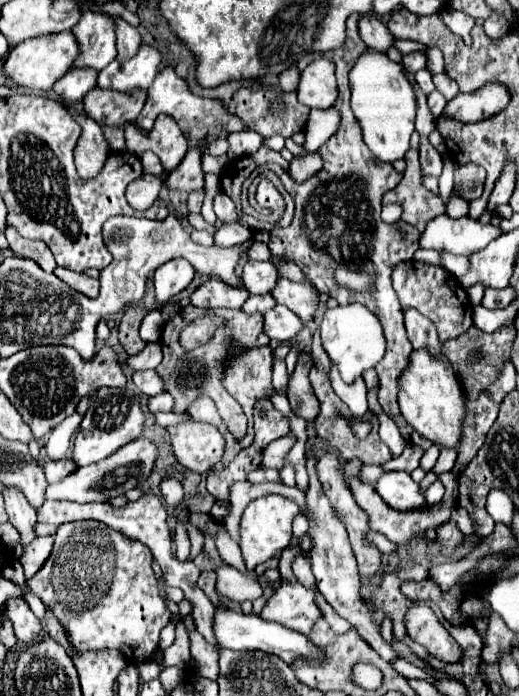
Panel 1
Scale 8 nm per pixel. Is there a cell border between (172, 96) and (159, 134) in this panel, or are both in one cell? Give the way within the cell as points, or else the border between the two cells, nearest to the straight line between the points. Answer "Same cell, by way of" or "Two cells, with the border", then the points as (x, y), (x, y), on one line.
Two cells, with the border (146, 133), (151, 130), (154, 121), (161, 114), (168, 114), (177, 122), (185, 138), (188, 138), (192, 143)

